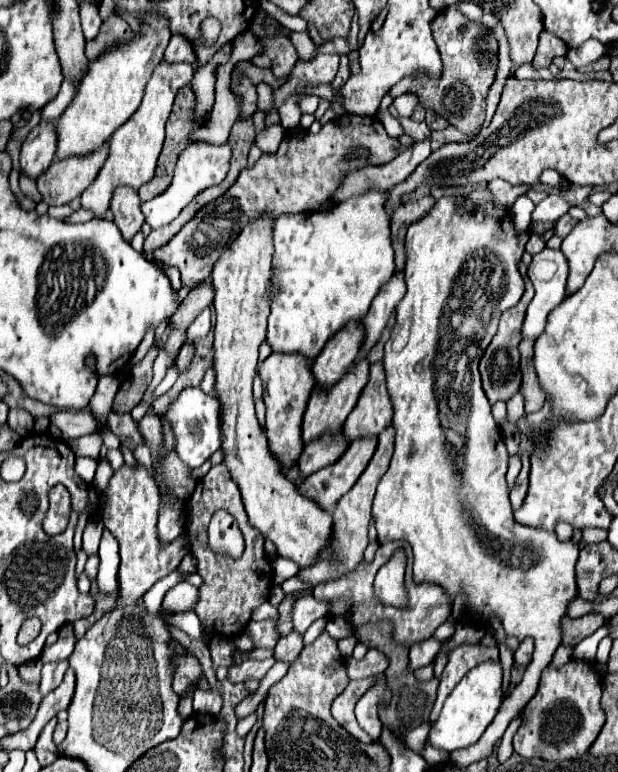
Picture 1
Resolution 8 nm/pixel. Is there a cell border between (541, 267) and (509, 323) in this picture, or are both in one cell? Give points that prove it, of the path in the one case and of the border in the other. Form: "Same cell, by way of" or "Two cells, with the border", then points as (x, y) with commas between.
Two cells, with the border (523, 339), (521, 335), (521, 327), (524, 323), (527, 307), (531, 304), (532, 298), (535, 294), (532, 281), (528, 278), (527, 275), (528, 268)

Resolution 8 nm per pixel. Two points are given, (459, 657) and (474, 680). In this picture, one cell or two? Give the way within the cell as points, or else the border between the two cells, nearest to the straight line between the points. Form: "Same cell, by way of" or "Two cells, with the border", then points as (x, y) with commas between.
Two cells, with the border (431, 723), (438, 719), (446, 698), (456, 687), (456, 684), (474, 666), (487, 661), (499, 661)

